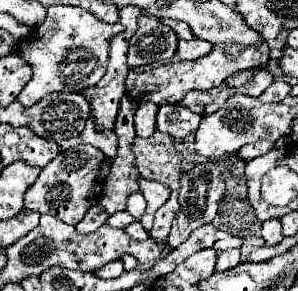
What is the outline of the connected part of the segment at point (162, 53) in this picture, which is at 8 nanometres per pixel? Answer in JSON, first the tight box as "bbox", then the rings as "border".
{"bbox":[127,16,177,70],"border":[[[141,16],[139,28],[129,40],[127,66],[135,70],[139,66],[151,66],[157,62],[167,62],[175,56],[177,36],[155,16]]]}

